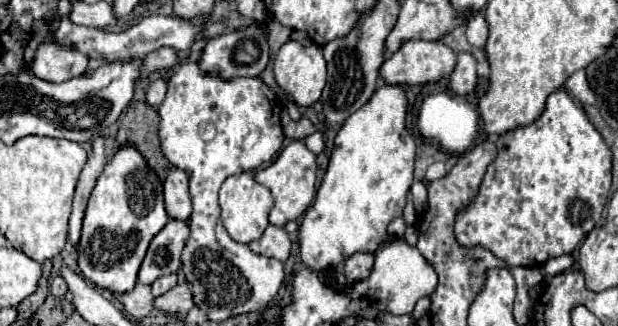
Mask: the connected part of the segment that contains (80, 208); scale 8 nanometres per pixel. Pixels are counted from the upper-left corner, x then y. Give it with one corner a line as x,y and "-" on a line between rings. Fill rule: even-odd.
98,135
92,141
92,153
88,155
88,161
80,173
78,185
76,185
76,195
74,195
74,207
72,207
72,217
70,217
70,239
74,241
74,245
78,245
80,239
80,227
82,227
82,217
84,217
84,209
88,203
88,197
100,177
100,173
104,171
106,165
106,137

